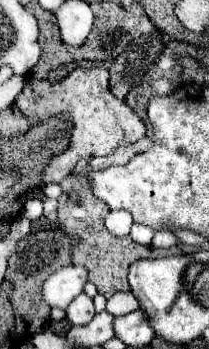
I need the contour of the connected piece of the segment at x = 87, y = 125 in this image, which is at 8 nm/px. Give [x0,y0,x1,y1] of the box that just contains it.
[16,67,146,182]

